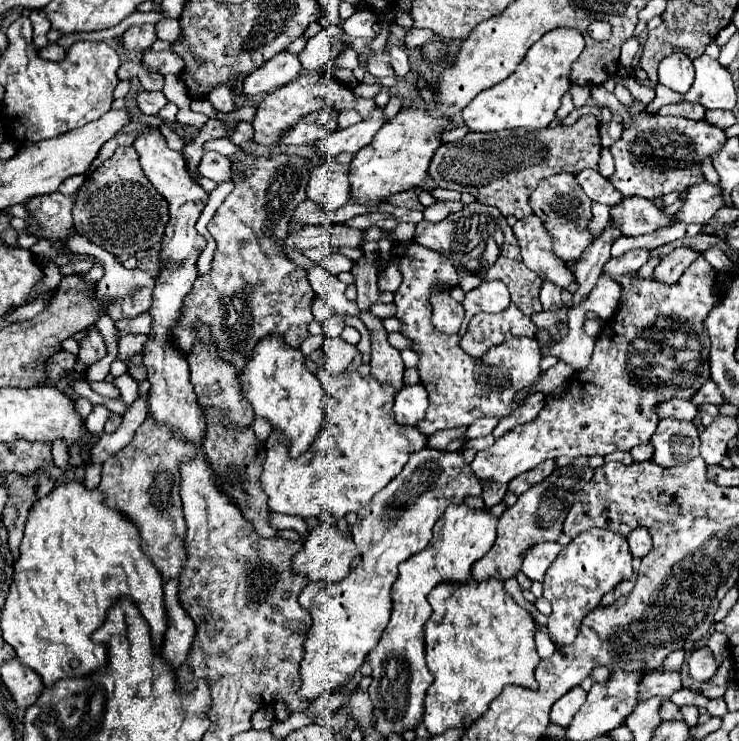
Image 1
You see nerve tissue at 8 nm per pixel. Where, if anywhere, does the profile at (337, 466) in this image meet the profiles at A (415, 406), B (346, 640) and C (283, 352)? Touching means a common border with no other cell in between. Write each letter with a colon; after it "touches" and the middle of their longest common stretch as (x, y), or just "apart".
A: touches (394, 413)
B: touches (392, 477)
C: touches (289, 439)

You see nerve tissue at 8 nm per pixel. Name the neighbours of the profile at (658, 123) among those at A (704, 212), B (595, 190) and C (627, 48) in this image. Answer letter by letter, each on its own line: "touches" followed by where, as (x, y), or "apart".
A: touches (695, 184)
B: touches (616, 188)
C: apart

